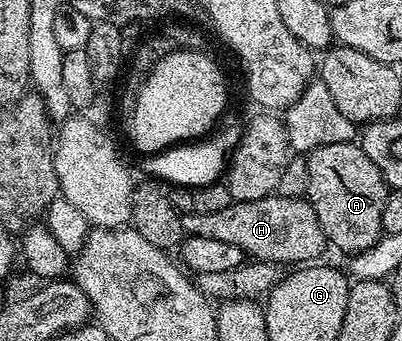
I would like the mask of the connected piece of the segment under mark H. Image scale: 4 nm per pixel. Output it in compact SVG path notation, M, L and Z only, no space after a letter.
M281 194L266 195L257 201L232 202L217 213L180 214L181 225L187 235L213 237L213 241L226 241L237 245L246 256L261 263L280 265L307 265L329 244L313 211L313 205L306 198L285 197Z

